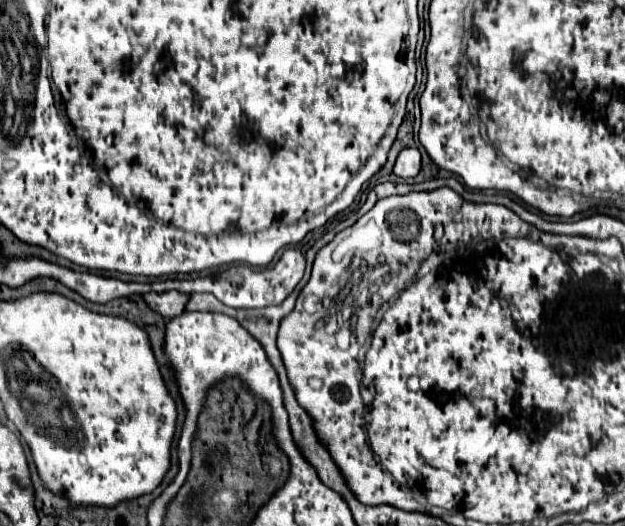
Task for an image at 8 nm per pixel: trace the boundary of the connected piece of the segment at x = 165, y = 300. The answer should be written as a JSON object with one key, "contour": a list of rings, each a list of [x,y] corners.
{"contour":[[[171,290],[171,292],[161,292],[161,294],[157,294],[157,292],[147,292],[143,298],[145,298],[145,302],[147,302],[155,312],[159,312],[161,316],[165,316],[165,318],[175,318],[175,316],[179,316],[179,314],[185,312],[187,298],[191,298],[191,296]]]}

